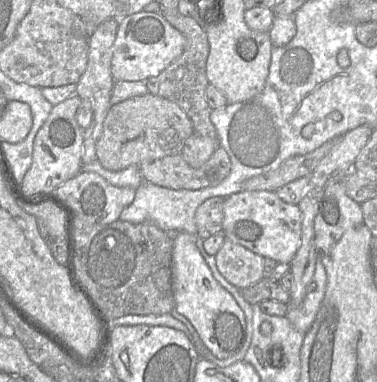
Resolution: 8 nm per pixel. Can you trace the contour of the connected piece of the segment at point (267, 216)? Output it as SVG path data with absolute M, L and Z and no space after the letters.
M240 191L224 199L222 233L250 251L290 264L301 245L302 212L271 191Z

